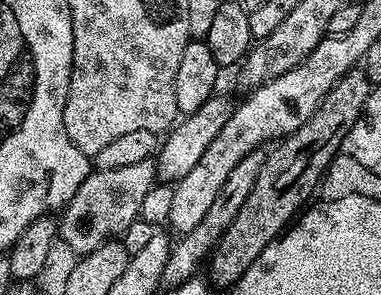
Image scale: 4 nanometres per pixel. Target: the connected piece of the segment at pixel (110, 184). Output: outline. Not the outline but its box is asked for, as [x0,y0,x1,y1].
[58,159,157,255]

